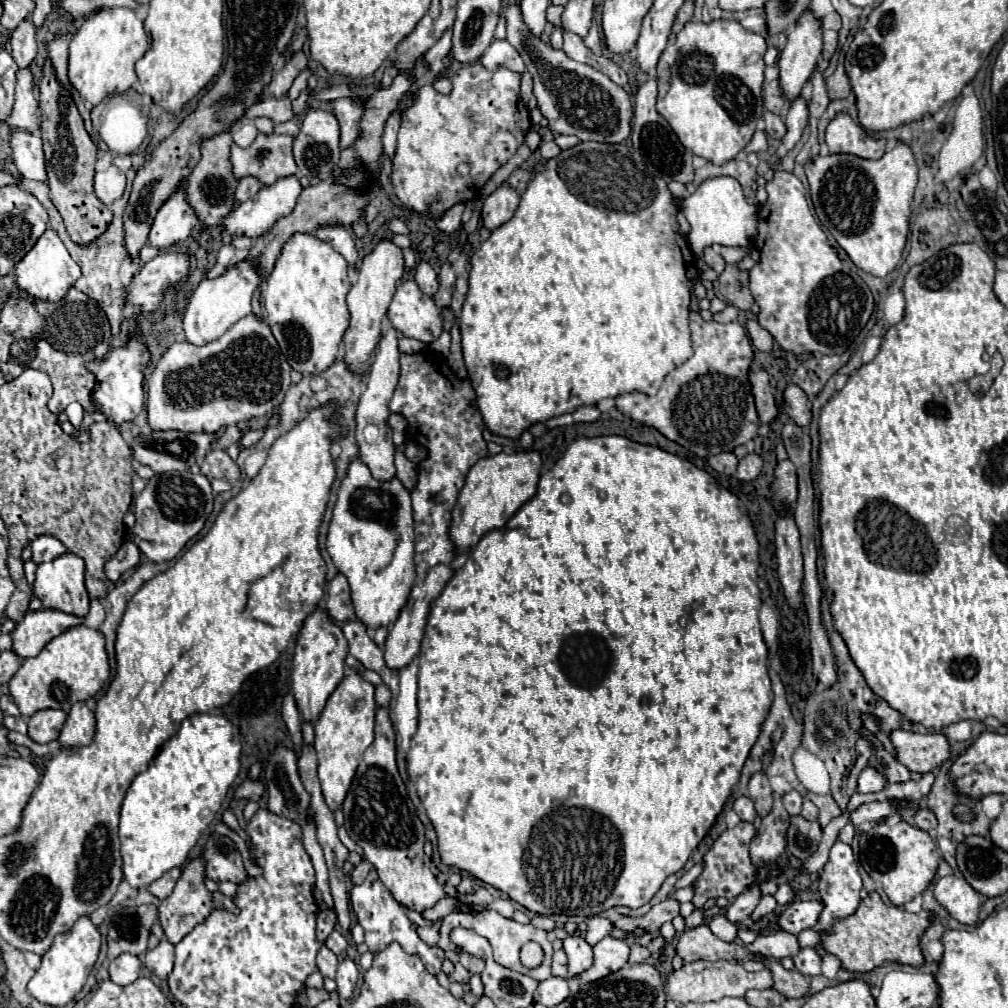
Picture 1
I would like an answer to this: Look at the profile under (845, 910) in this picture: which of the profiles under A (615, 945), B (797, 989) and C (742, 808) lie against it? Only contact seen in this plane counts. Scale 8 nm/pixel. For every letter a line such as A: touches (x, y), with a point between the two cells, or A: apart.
A: apart
B: apart
C: apart

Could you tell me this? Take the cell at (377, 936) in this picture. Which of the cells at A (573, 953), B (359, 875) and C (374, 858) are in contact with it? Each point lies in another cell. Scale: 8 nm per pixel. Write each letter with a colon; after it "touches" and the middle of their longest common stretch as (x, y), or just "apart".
A: apart
B: touches (364, 879)
C: touches (386, 887)

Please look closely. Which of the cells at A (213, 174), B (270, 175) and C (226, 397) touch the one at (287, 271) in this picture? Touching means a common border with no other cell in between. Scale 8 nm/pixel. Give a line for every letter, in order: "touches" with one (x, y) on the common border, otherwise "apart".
A: apart
B: apart
C: touches (277, 343)

